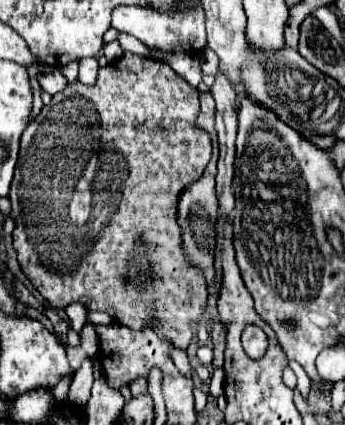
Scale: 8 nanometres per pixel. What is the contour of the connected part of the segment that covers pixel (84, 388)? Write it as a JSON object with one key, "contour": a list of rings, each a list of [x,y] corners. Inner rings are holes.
{"contour":[[[84,360],[82,366],[76,370],[72,384],[70,384],[70,392],[68,392],[68,400],[76,406],[76,408],[84,408],[86,402],[90,400],[90,390],[94,384],[94,374],[92,374],[92,362]]]}

